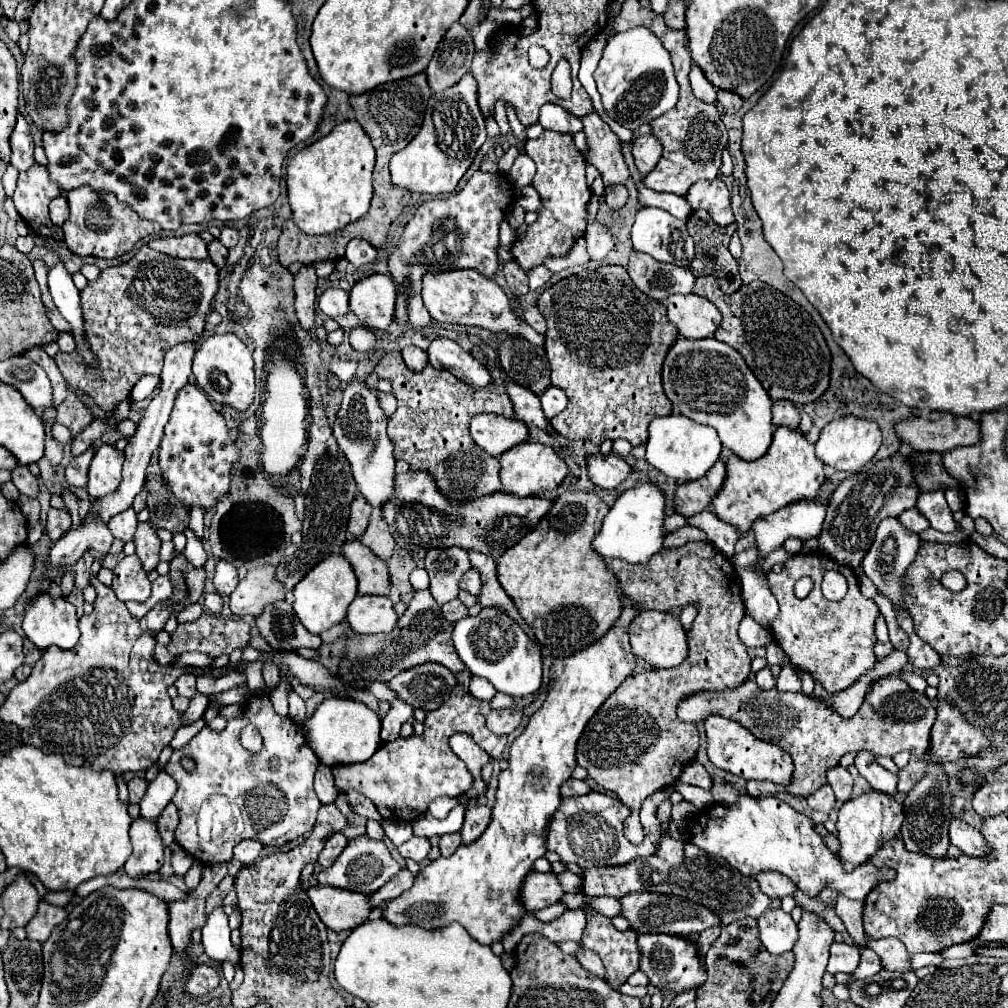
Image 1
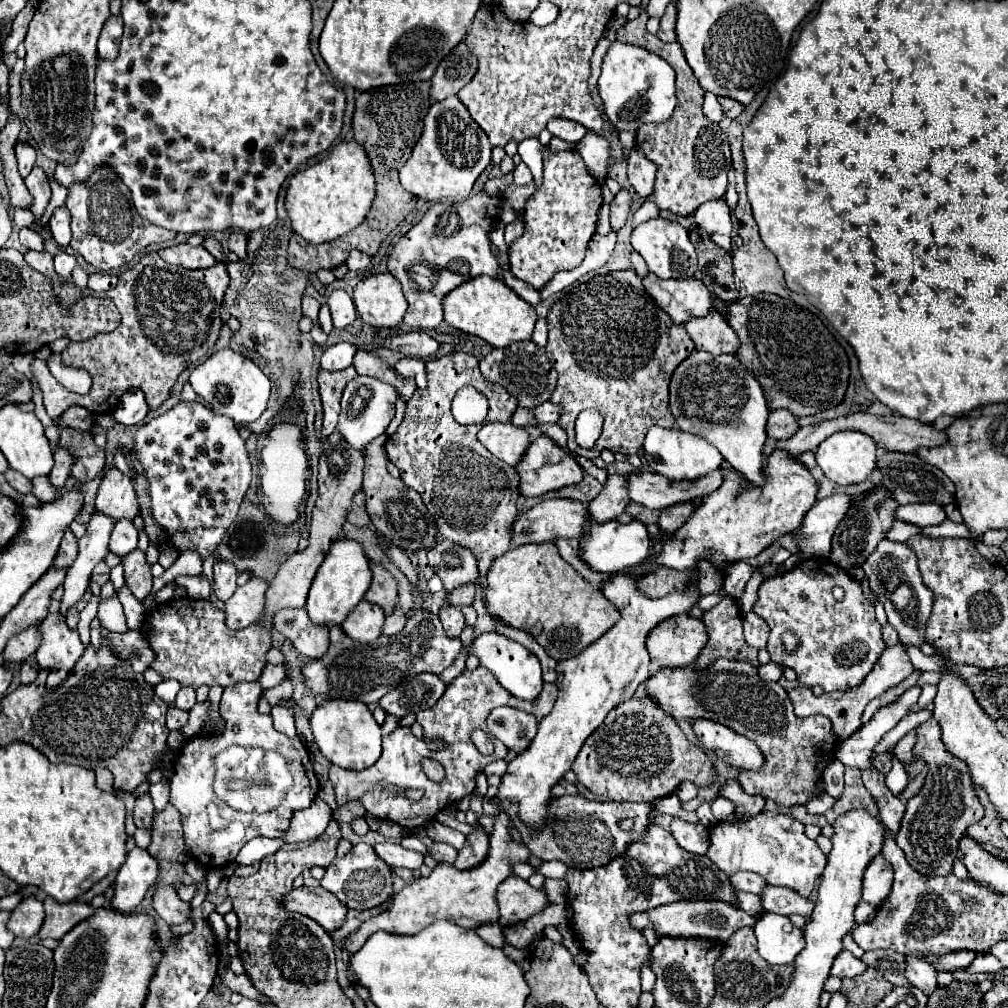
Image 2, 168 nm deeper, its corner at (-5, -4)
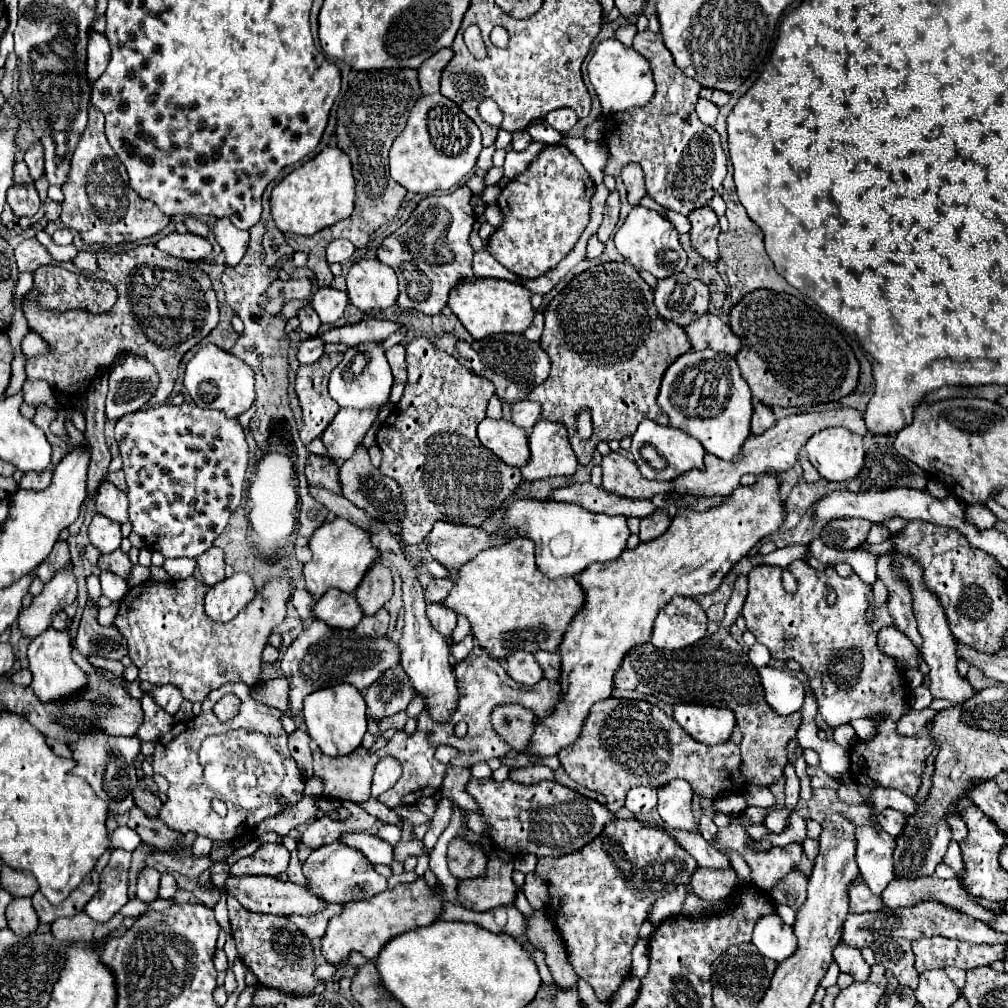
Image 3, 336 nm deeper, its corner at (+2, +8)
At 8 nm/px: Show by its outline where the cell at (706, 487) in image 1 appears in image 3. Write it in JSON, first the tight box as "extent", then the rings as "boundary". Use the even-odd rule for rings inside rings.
{"extent":[638,511,670,543],"boundary":[[[656,511],[656,515],[644,517],[640,521],[640,533],[638,533],[640,543],[648,543],[648,541],[660,537],[662,533],[666,533],[668,525],[670,525],[670,519],[664,511]]]}

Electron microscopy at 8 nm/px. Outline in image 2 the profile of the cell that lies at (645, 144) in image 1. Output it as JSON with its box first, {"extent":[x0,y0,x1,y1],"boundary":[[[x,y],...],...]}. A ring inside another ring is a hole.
{"extent":[627,149,657,199],"boundary":[[[631,149],[627,163],[629,163],[629,171],[627,171],[629,183],[645,199],[647,195],[653,193],[653,181],[655,181],[657,165],[653,161],[647,161],[647,157],[643,157],[643,153],[639,153],[637,149]]]}

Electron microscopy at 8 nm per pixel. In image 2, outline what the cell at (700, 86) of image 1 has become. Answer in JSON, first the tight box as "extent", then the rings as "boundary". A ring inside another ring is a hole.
{"extent":[703,93,723,121],"boundary":[[[705,93],[703,113],[705,113],[705,117],[711,119],[711,121],[721,121],[723,111],[721,111],[721,105],[719,105],[719,101],[717,101],[717,97],[715,97],[713,93]]]}

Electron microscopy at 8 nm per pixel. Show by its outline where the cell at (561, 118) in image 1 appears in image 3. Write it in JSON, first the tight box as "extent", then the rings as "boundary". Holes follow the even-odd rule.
{"extent":[546,109,578,133],"boundary":[[[556,109],[556,111],[552,111],[552,113],[546,115],[546,121],[548,121],[556,131],[568,133],[568,131],[576,125],[578,117],[576,117],[576,113],[572,113],[572,109]]]}

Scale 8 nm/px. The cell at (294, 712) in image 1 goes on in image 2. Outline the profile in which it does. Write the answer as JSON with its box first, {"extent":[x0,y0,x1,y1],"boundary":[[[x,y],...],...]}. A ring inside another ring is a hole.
{"extent":[259,665,285,689],"boundary":[[[265,665],[263,667],[263,675],[259,675],[259,685],[263,687],[263,689],[269,689],[269,687],[277,687],[277,685],[281,685],[283,681],[285,681],[285,669],[279,665],[279,667],[275,667],[275,665]]]}

